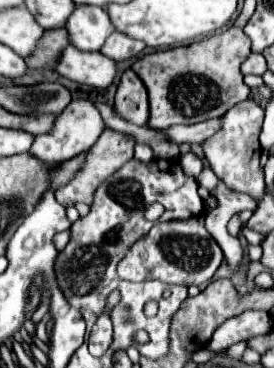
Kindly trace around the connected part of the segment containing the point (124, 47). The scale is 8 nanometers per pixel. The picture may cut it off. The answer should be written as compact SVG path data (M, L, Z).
M120 32L110 34L110 38L106 38L106 46L102 46L102 54L108 58L114 58L116 62L120 60L128 60L136 54L140 54L146 48L146 44L142 44L140 40L132 40Z

